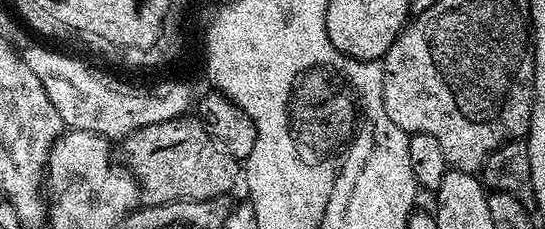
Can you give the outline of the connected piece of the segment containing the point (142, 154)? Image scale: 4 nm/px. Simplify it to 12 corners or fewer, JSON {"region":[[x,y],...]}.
{"region":[[200,117],[120,143],[142,203],[232,195],[243,166]]}

